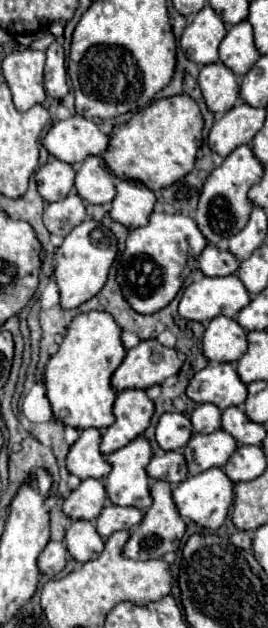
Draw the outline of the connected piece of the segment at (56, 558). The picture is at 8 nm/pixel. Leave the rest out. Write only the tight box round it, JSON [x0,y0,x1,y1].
[38,541,68,577]

